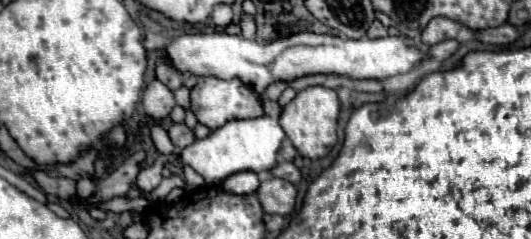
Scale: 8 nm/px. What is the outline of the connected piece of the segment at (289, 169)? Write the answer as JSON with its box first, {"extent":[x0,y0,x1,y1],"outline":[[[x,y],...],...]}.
{"extent":[271,160,301,184],"outline":[[[281,160],[277,166],[275,166],[275,170],[271,170],[277,178],[283,178],[283,180],[287,180],[287,182],[293,182],[293,184],[299,184],[299,180],[301,180],[301,172],[299,172],[299,168],[293,164],[293,162],[285,162],[285,160]]]}

